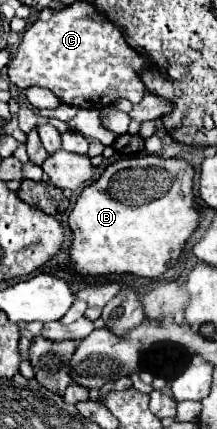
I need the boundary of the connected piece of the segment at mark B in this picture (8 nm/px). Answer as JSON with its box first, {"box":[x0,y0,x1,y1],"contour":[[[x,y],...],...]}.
{"box":[68,155,200,277],"contour":[[[142,155],[132,159],[120,159],[108,165],[100,179],[100,189],[88,185],[76,199],[72,213],[68,215],[68,227],[72,231],[70,263],[84,277],[132,273],[138,277],[158,277],[180,257],[184,243],[198,227],[200,215],[192,197],[194,169],[184,159],[162,159],[158,155]]]}

